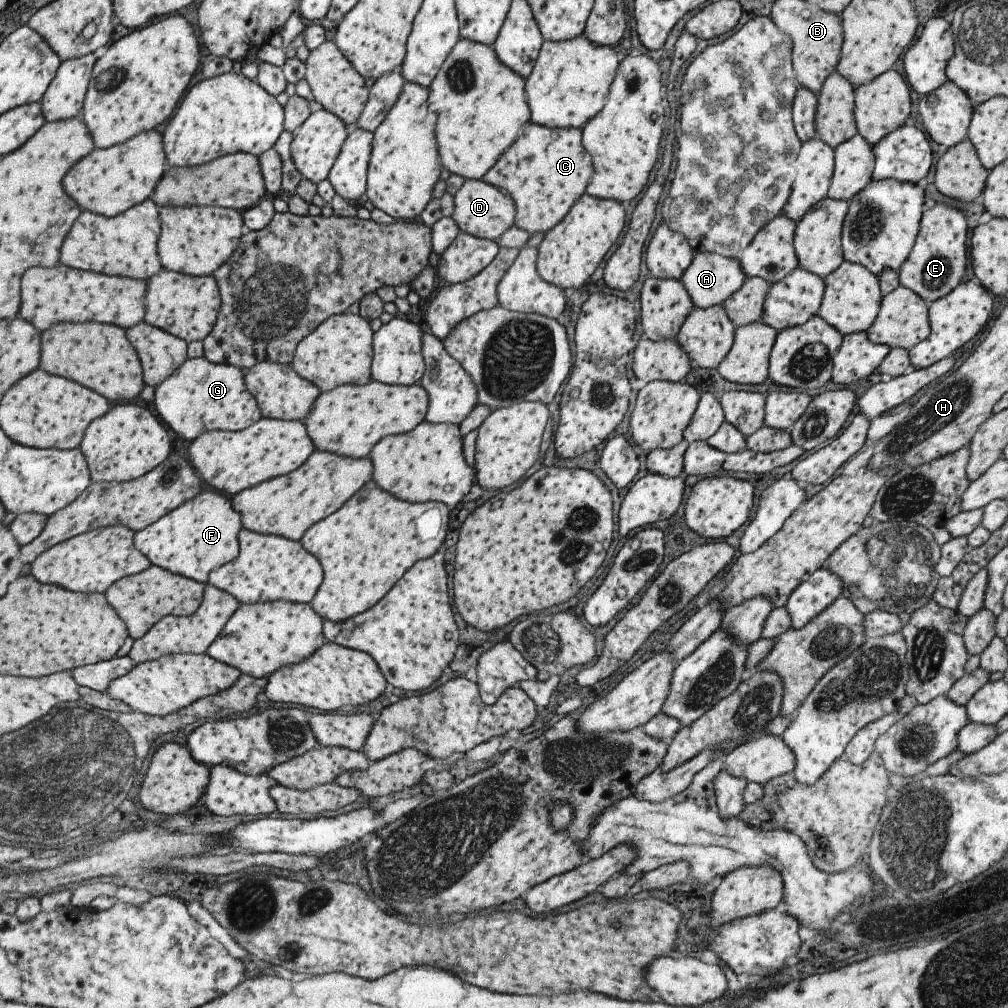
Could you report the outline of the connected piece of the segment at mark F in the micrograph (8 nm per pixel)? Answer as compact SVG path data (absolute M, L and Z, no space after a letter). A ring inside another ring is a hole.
M205 490L197 494L191 501L185 502L172 512L165 514L154 524L135 532L134 542L136 548L148 558L152 565L206 585L212 570L236 560L239 555L238 534L242 528L241 514L234 510L231 501L224 494Z

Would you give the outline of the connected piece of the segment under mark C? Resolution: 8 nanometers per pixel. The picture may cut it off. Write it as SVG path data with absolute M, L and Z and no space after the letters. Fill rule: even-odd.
M528 122L522 134L507 148L483 176L512 197L517 213L515 226L531 235L547 233L568 214L586 193L593 173L593 158L584 148L581 129L552 128Z

